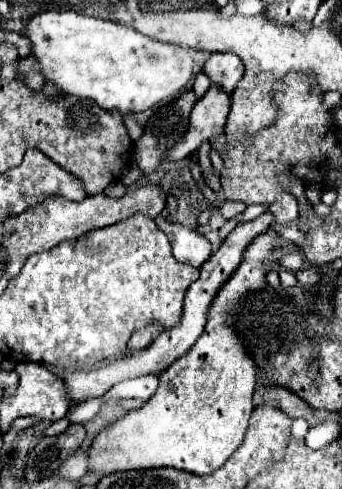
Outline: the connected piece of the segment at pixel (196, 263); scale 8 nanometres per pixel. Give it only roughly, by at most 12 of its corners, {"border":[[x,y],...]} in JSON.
{"border":[[162,217],[156,223],[170,237],[180,263],[202,267],[212,255],[198,231]]}

